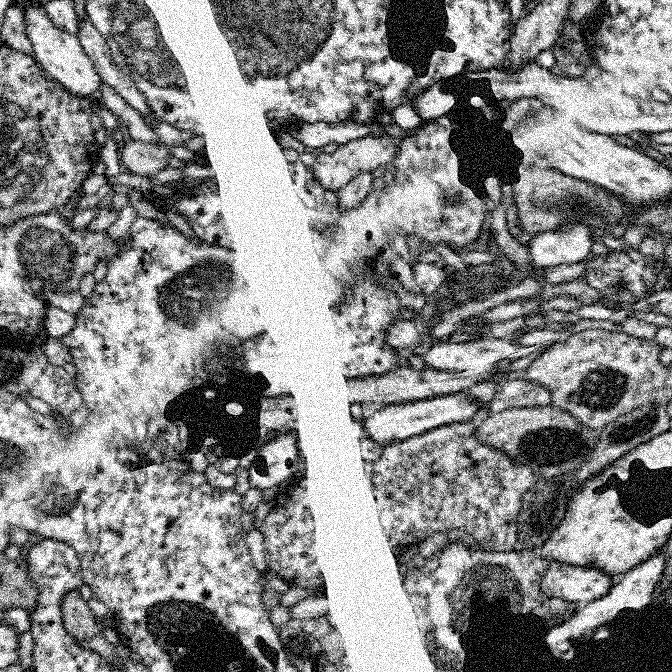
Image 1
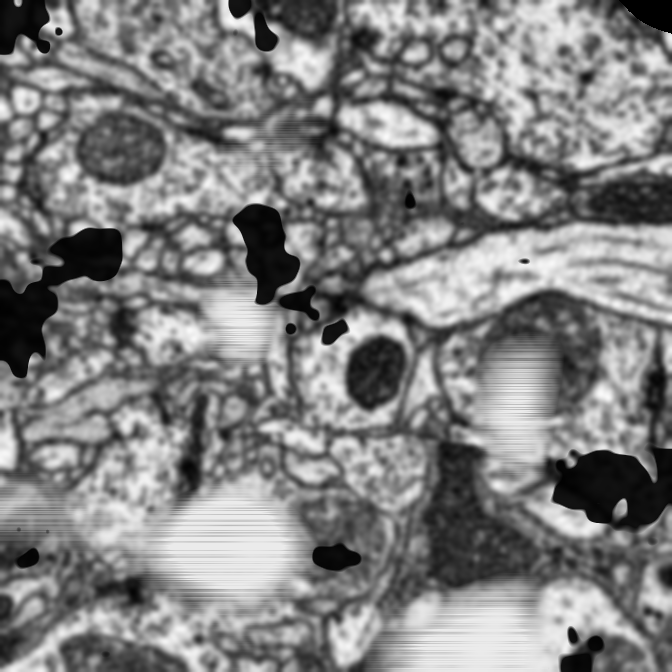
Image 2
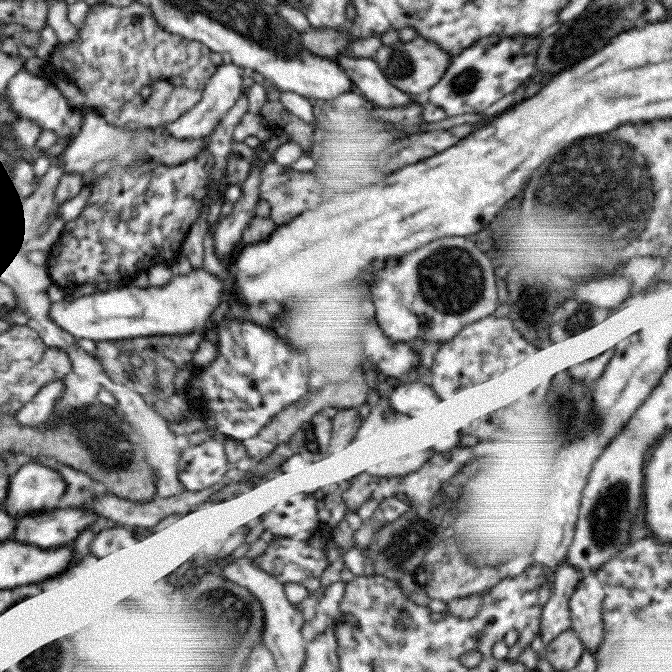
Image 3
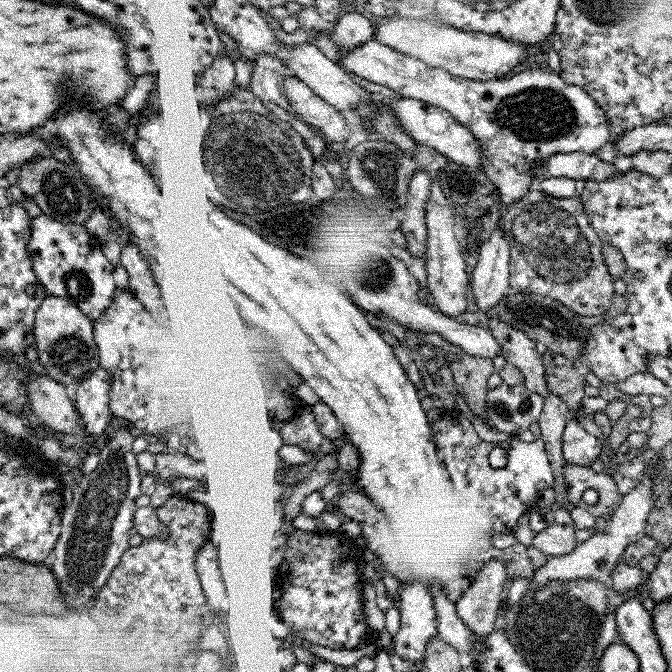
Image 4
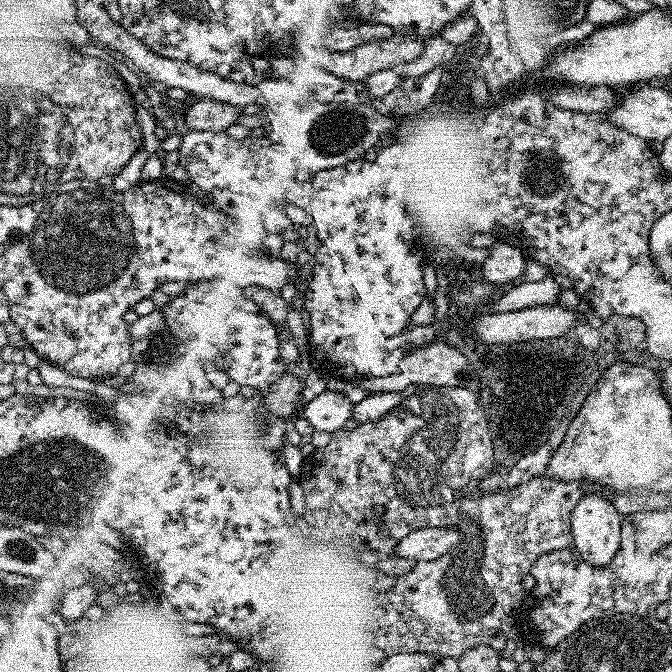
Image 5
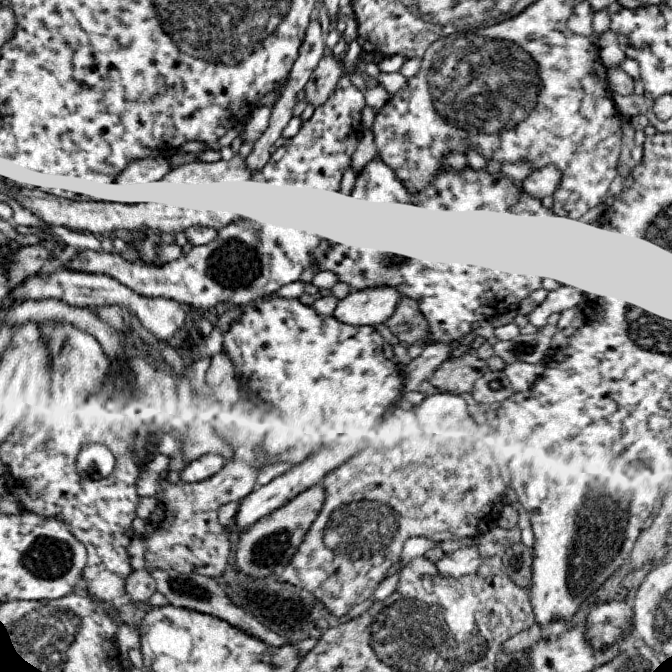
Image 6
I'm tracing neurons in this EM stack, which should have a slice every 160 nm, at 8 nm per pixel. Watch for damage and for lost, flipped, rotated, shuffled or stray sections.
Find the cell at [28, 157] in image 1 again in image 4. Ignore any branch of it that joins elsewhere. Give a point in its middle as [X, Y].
[159, 582]

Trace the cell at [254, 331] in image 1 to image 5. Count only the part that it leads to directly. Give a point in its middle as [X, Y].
[273, 273]

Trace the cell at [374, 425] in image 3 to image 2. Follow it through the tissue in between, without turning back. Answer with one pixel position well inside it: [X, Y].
[315, 473]

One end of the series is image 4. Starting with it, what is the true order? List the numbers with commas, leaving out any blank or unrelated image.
4, 3, 2, 5, 6, 1

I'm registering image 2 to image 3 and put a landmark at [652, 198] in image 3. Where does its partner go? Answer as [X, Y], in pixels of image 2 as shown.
[594, 382]

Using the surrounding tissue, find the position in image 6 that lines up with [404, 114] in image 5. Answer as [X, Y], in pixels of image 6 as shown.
[176, 275]

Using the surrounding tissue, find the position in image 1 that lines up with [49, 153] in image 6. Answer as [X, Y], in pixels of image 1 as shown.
[480, 38]

